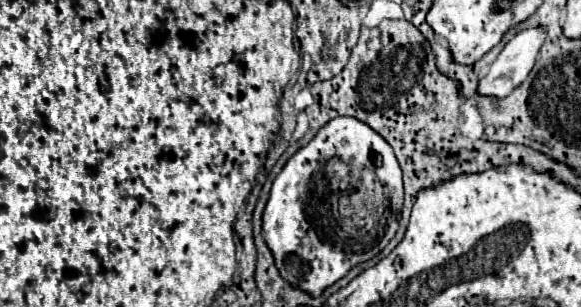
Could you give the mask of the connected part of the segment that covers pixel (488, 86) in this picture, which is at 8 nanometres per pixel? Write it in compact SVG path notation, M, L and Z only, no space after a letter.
M531 28L519 32L489 66L487 76L479 80L479 96L507 98L531 72L533 58L537 58L539 48L545 40L543 28Z

